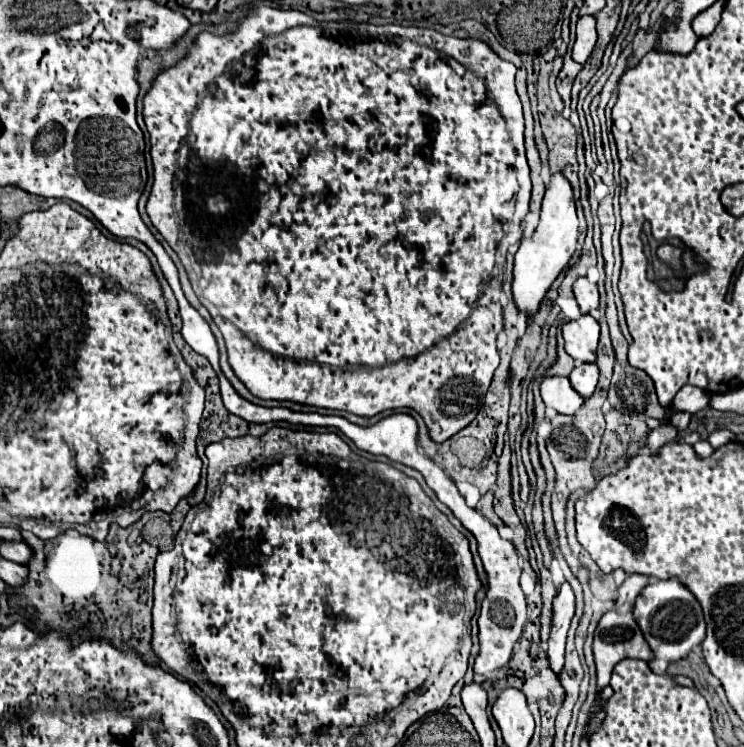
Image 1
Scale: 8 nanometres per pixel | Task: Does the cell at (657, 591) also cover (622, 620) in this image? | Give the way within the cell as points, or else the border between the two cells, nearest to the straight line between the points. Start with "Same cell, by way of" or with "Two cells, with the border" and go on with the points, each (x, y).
Two cells, with the border (652, 648), (650, 648), (648, 641), (645, 641), (645, 636), (641, 633), (640, 627), (633, 617), (633, 607), (636, 603), (636, 598), (650, 584)

